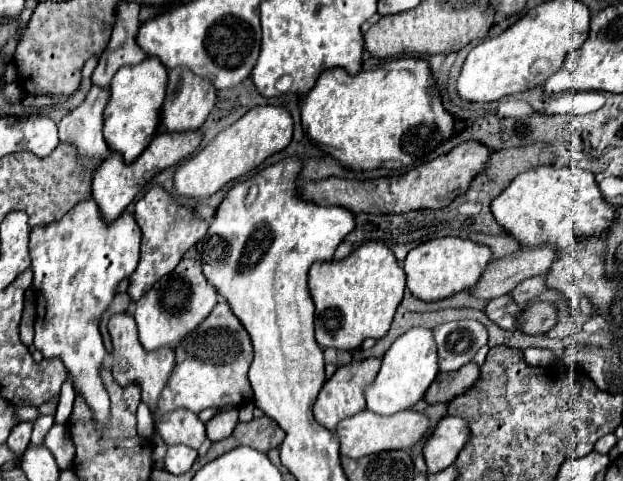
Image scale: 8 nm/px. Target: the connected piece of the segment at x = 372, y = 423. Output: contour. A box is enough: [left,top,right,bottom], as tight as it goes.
[335,409,429,459]

